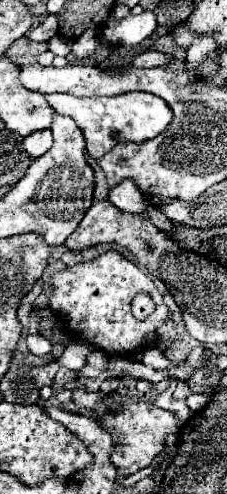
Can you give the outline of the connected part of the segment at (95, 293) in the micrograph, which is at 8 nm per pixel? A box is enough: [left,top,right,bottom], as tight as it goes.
[49,251,169,353]

